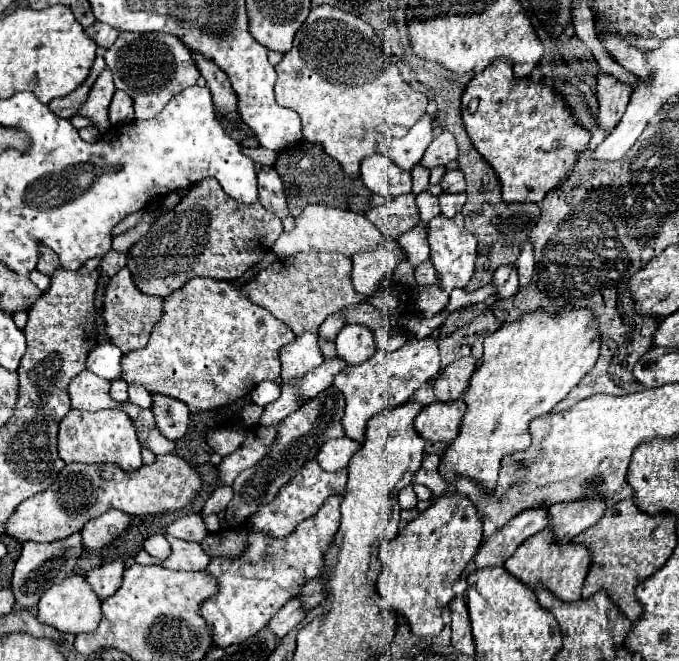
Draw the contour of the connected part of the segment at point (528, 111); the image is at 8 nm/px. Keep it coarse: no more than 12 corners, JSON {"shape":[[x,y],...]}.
{"shape":[[510,60],[462,94],[508,204],[542,202],[590,132]]}

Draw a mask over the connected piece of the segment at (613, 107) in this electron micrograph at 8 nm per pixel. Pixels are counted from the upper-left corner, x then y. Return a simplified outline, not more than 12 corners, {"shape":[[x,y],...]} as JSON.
{"shape":[[610,74],[598,76],[596,124],[618,126],[632,88]]}

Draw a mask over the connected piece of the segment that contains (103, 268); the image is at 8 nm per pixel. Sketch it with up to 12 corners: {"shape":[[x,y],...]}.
{"shape":[[110,252],[102,258],[98,270],[114,276],[126,266],[126,254]]}

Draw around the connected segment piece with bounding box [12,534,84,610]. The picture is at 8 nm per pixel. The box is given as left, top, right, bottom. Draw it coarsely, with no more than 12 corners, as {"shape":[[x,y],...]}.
{"shape":[[80,534],[20,542],[12,592],[34,608],[84,552]]}

